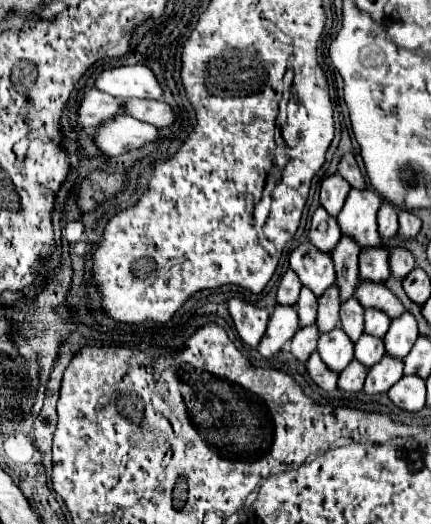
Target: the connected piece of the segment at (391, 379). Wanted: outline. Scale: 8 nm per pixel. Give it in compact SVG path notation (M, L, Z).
M382 357L376 369L368 369L368 377L364 383L364 391L368 395L388 393L388 389L402 379L402 361L394 361L394 357Z

